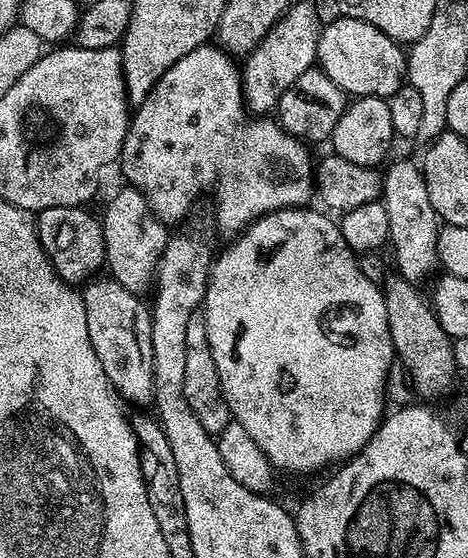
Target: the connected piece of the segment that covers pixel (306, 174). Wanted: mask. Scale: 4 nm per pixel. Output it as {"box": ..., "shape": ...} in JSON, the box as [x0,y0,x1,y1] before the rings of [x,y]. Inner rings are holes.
{"box":[120,43,316,235],"shape":[[[207,43],[196,47],[192,51],[188,51],[188,55],[184,55],[184,59],[176,59],[176,63],[172,63],[172,67],[168,67],[168,71],[164,71],[164,75],[152,87],[150,94],[144,99],[142,105],[137,106],[133,110],[130,125],[126,129],[126,138],[122,144],[120,154],[120,166],[122,165],[122,173],[127,177],[129,184],[135,189],[139,189],[148,199],[150,210],[156,216],[167,223],[173,221],[182,221],[190,213],[190,208],[194,205],[194,200],[201,193],[206,193],[214,185],[214,217],[218,220],[218,225],[224,232],[229,235],[237,235],[245,230],[247,225],[251,225],[258,217],[263,217],[265,213],[275,213],[278,209],[297,209],[306,207],[311,204],[310,196],[313,198],[316,193],[316,165],[312,160],[310,162],[310,153],[307,142],[301,137],[294,137],[291,133],[286,132],[277,120],[271,119],[266,115],[258,115],[251,119],[248,116],[246,102],[242,96],[242,75],[240,65],[238,65],[233,56],[227,53],[225,49],[214,43]]]}

